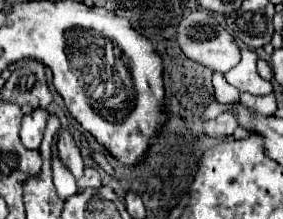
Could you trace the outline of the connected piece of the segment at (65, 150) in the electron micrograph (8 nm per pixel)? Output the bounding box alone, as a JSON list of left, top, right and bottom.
[57,129,83,179]

